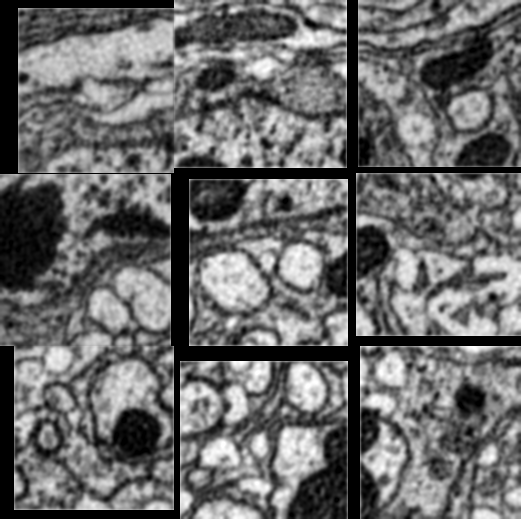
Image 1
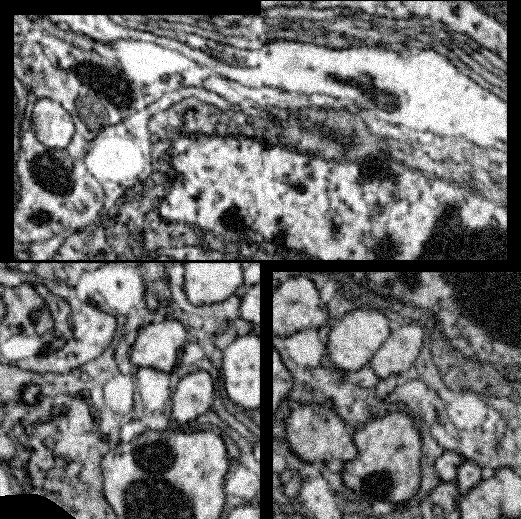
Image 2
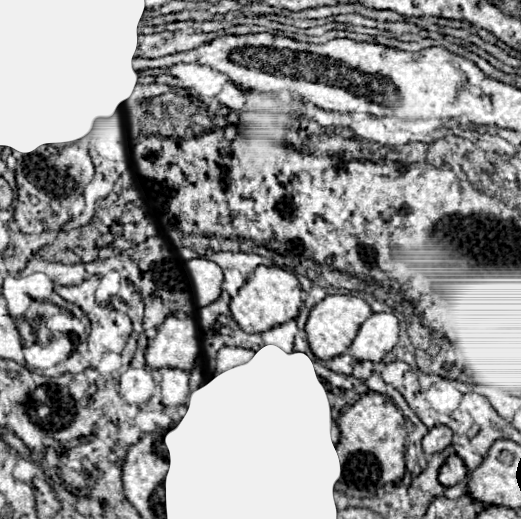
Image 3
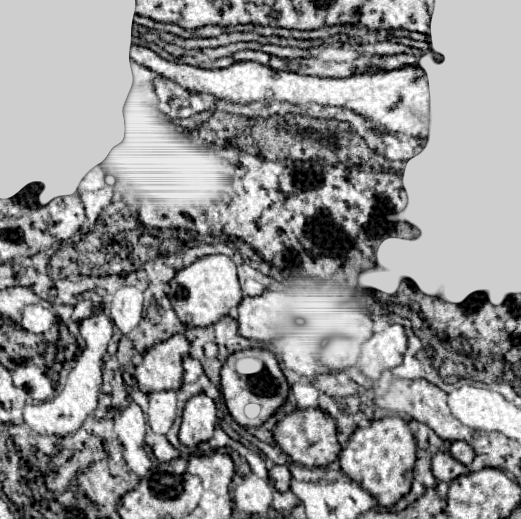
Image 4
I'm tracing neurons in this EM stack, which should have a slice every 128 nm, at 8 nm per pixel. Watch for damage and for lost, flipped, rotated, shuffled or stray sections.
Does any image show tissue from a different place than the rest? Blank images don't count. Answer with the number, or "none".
none

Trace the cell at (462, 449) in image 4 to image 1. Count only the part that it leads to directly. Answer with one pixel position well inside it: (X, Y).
(47, 437)

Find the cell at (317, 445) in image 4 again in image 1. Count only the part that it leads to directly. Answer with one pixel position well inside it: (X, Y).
(196, 408)

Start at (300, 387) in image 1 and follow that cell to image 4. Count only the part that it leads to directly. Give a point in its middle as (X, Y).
(199, 424)

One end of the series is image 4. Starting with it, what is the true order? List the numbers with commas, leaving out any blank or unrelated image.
4, 2, 3, 1

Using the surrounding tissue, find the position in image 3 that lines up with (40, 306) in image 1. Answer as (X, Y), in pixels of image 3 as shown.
(446, 331)

